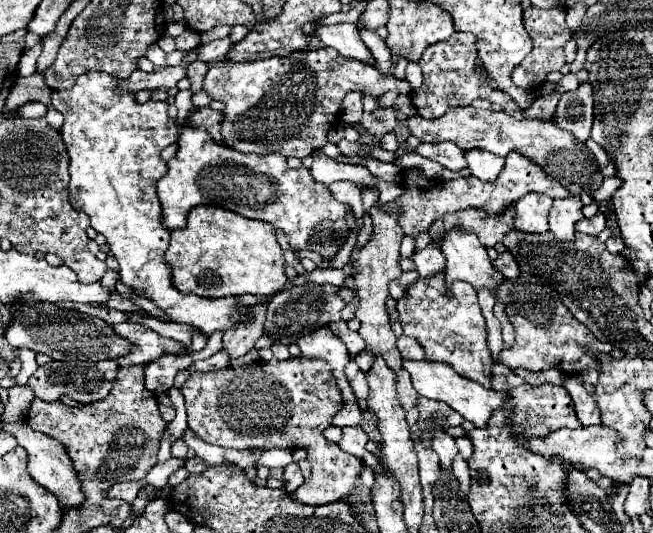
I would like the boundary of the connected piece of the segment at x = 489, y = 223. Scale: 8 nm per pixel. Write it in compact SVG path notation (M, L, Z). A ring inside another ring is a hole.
M510 205L508 209L504 209L502 213L494 215L487 213L484 209L467 208L451 214L440 217L438 221L434 221L434 225L428 229L434 243L440 241L440 237L454 225L460 225L464 229L468 229L470 233L475 233L480 243L484 247L494 247L496 243L502 241L504 233L508 229L512 229L512 217L514 215L514 205Z

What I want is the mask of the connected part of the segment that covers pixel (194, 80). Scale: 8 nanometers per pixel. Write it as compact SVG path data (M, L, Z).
M196 60L188 67L188 77L190 77L192 93L202 90L204 77L209 70L208 64L201 60Z

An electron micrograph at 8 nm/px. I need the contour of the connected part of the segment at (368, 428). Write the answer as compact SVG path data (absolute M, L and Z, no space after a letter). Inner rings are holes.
M368 407L362 411L360 427L364 429L364 433L368 435L368 439L370 439L370 441L376 441L376 443L380 443L380 441L382 441L382 435L380 435L380 429L378 429L378 421L376 421L374 413L372 413Z

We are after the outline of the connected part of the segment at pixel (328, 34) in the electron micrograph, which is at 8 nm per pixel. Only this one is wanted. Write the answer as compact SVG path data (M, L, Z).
M336 23L336 25L316 25L314 35L332 49L336 49L344 57L354 57L368 65L374 65L368 47L362 43L358 27L352 23Z

